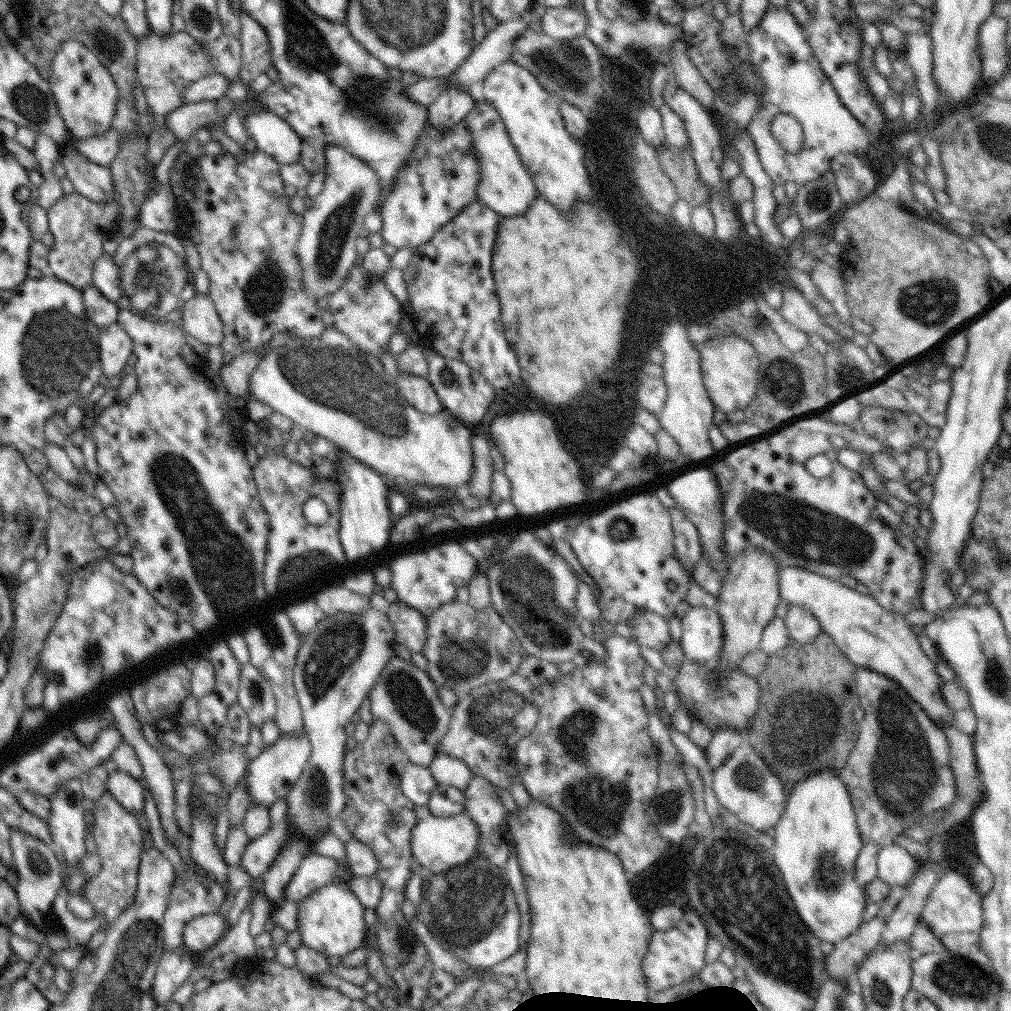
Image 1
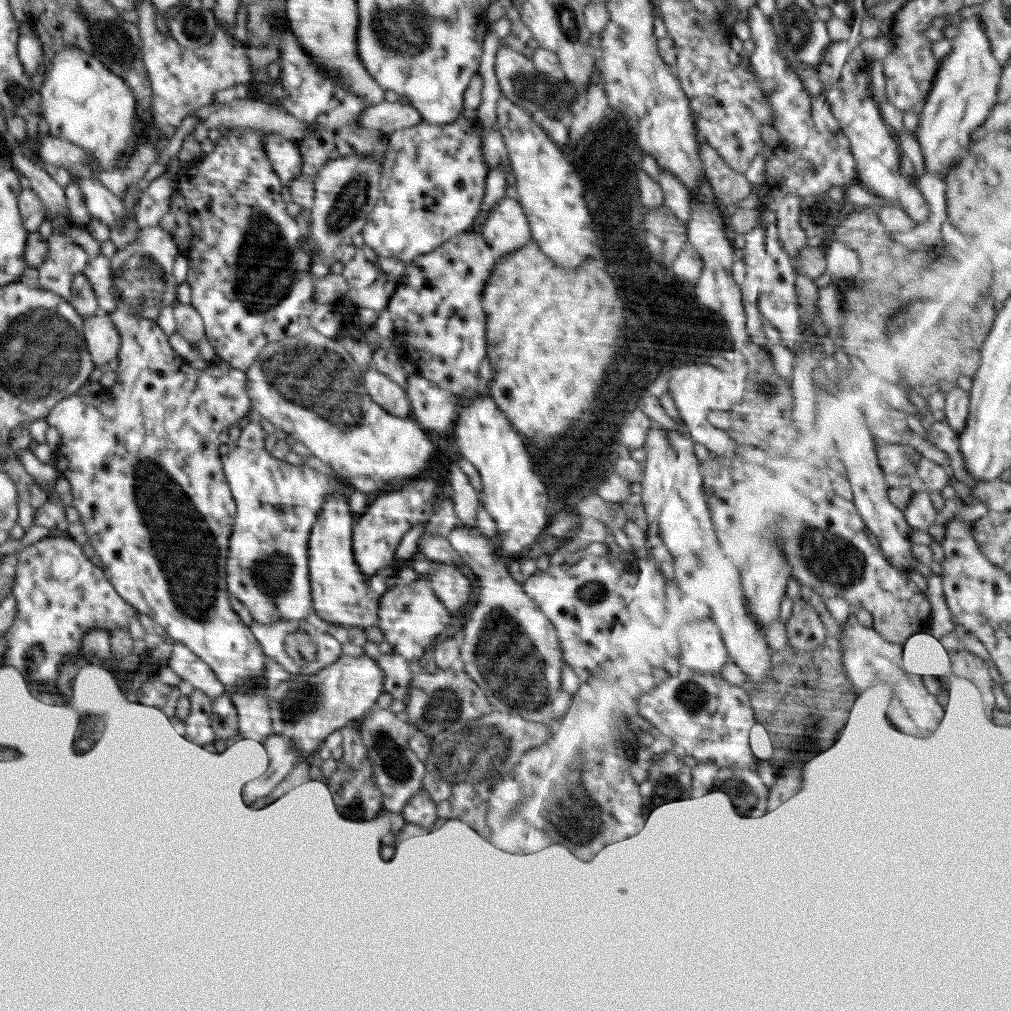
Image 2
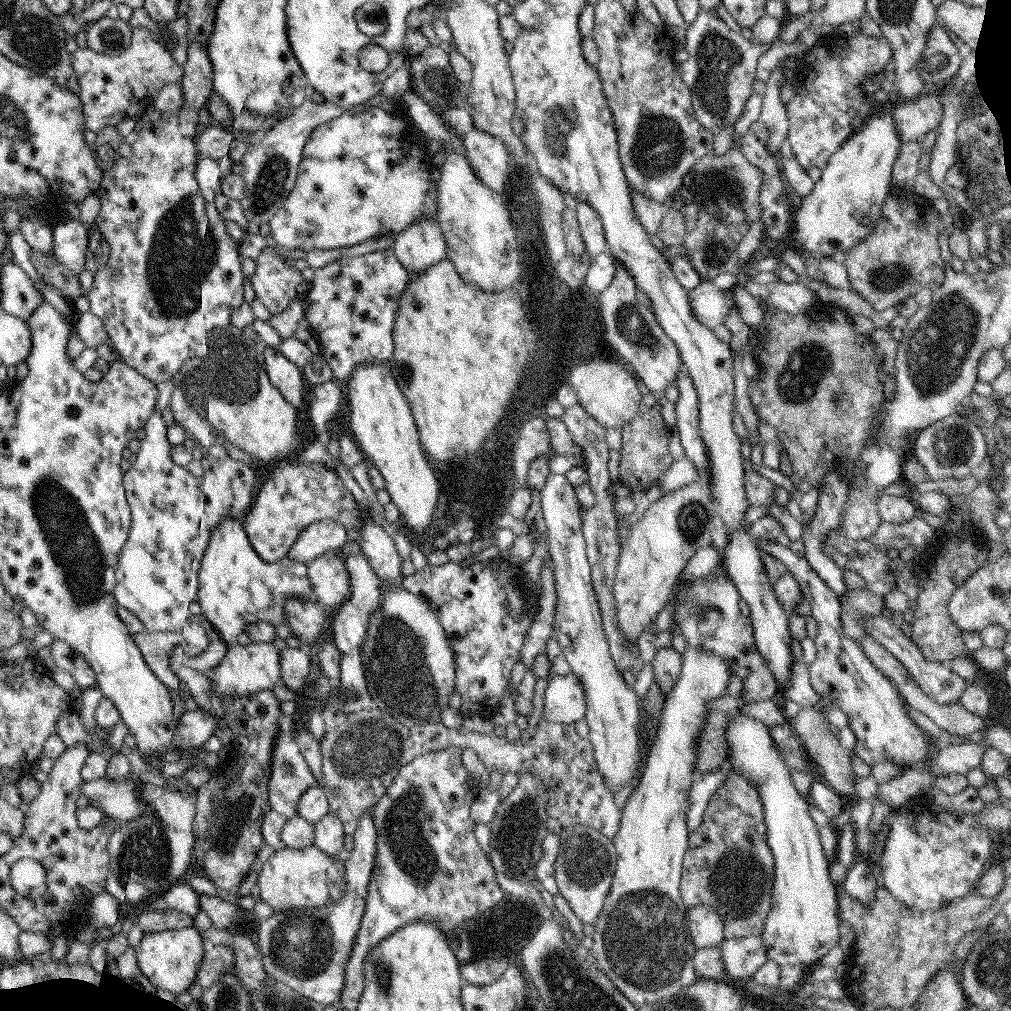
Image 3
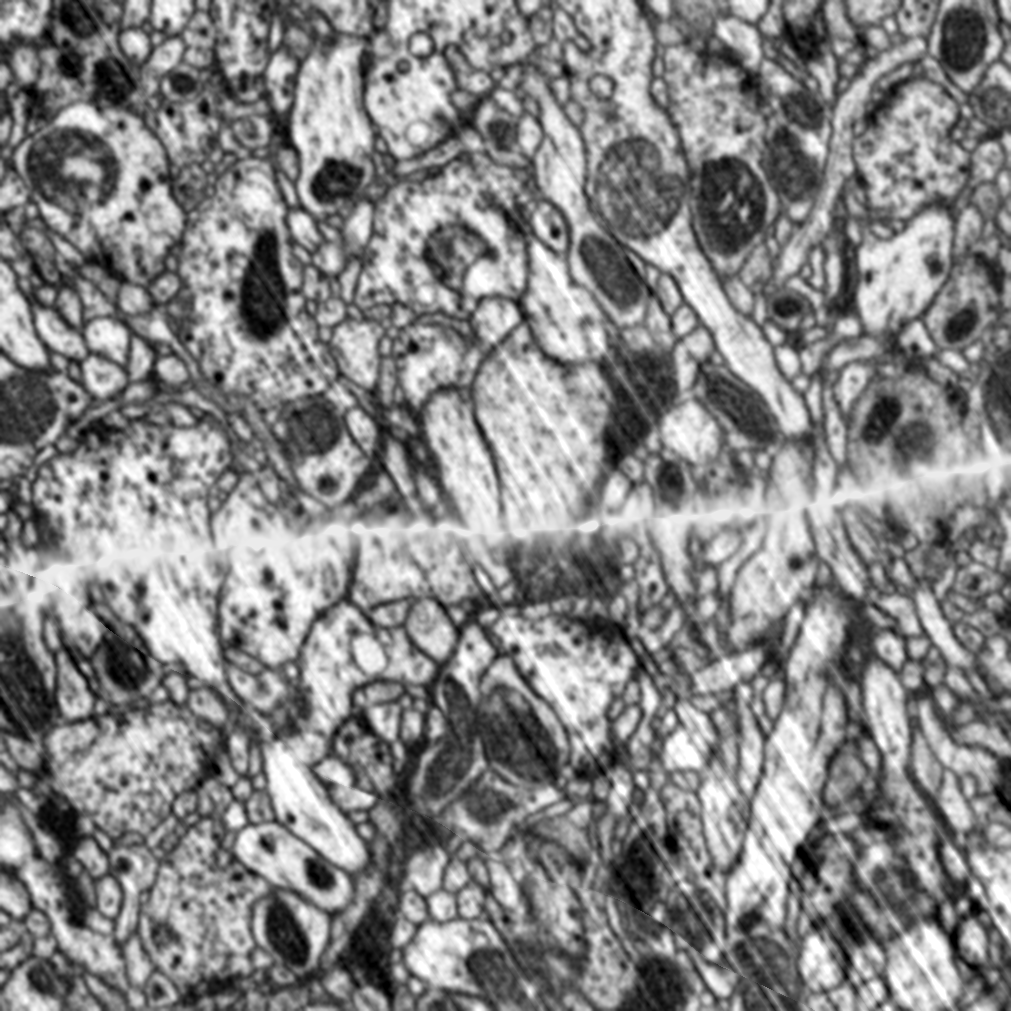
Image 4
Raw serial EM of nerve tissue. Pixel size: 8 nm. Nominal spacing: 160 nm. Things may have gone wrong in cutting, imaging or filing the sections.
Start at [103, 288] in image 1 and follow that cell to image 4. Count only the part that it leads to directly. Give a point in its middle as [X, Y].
[110, 338]

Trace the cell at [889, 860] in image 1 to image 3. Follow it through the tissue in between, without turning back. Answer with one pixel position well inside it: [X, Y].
[742, 957]

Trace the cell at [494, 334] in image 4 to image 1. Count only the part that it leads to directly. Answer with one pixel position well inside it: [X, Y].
[506, 188]

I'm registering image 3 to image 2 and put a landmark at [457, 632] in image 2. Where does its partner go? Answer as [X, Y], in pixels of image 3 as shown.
[339, 630]

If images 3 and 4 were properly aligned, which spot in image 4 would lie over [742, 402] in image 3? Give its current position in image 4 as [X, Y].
[816, 452]

